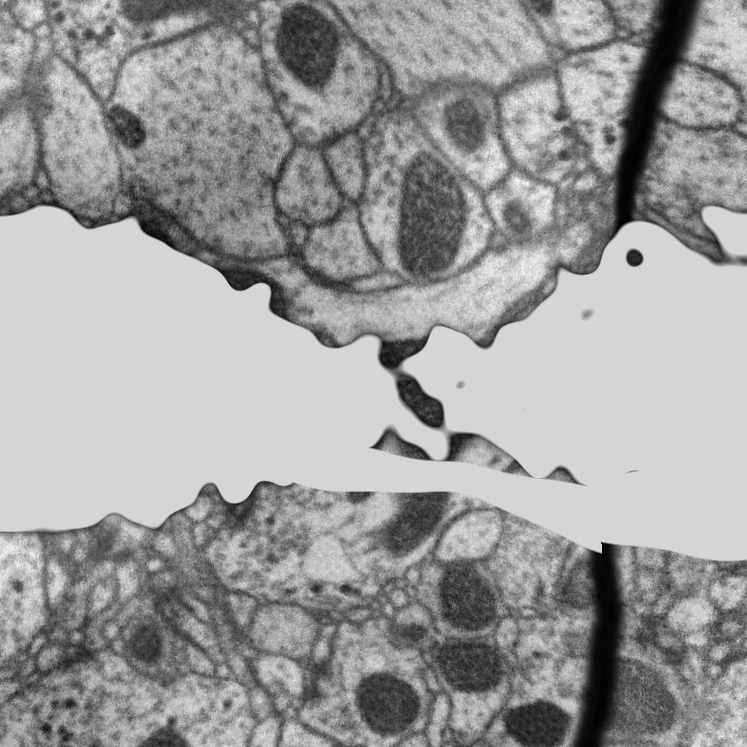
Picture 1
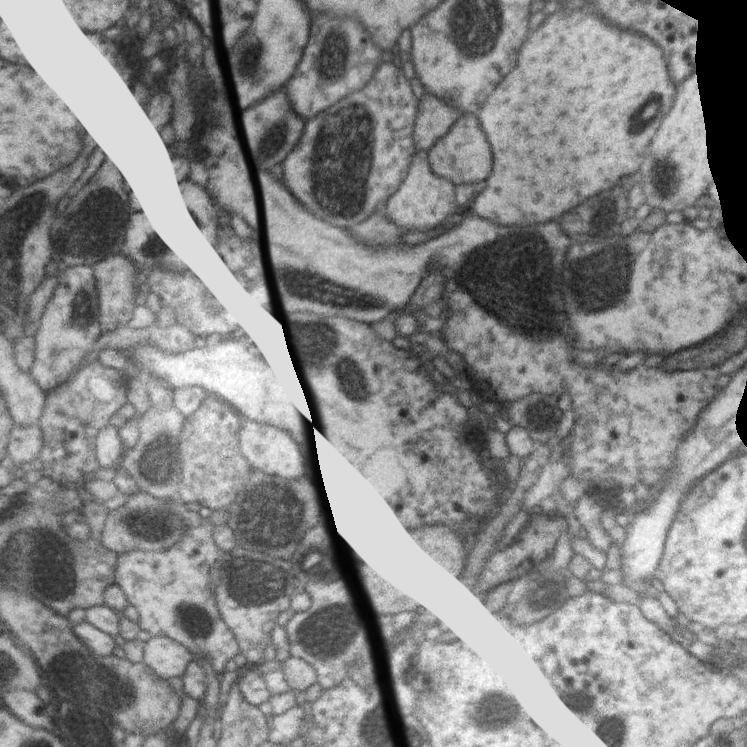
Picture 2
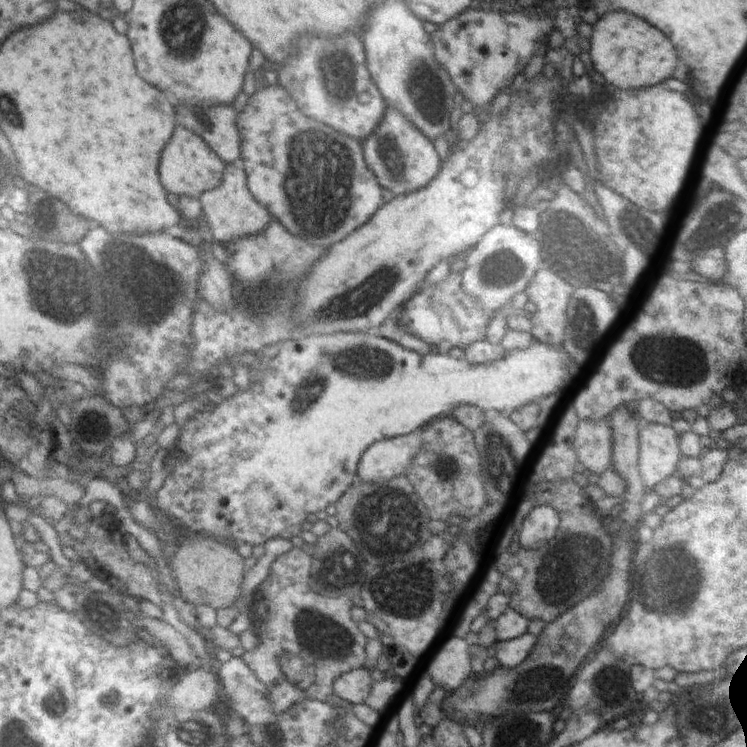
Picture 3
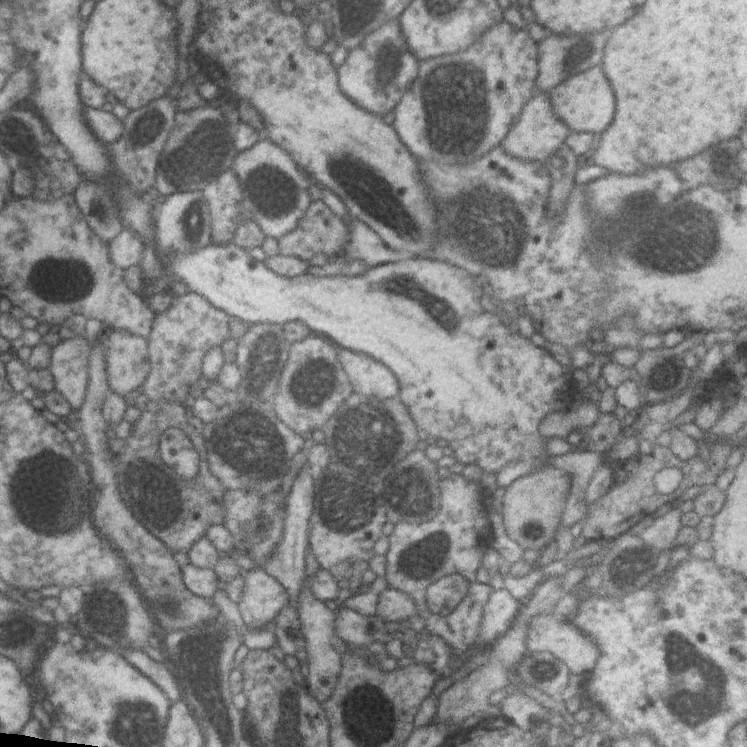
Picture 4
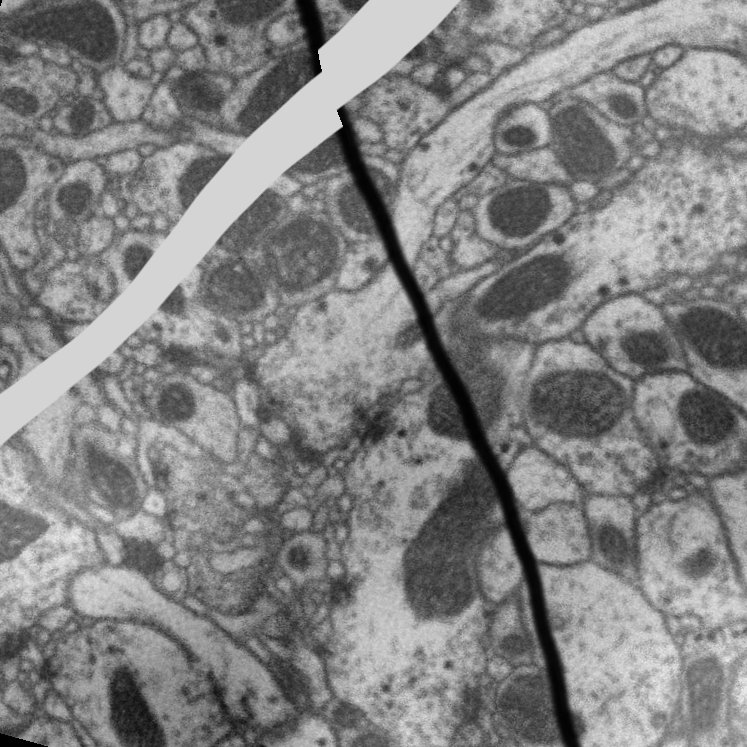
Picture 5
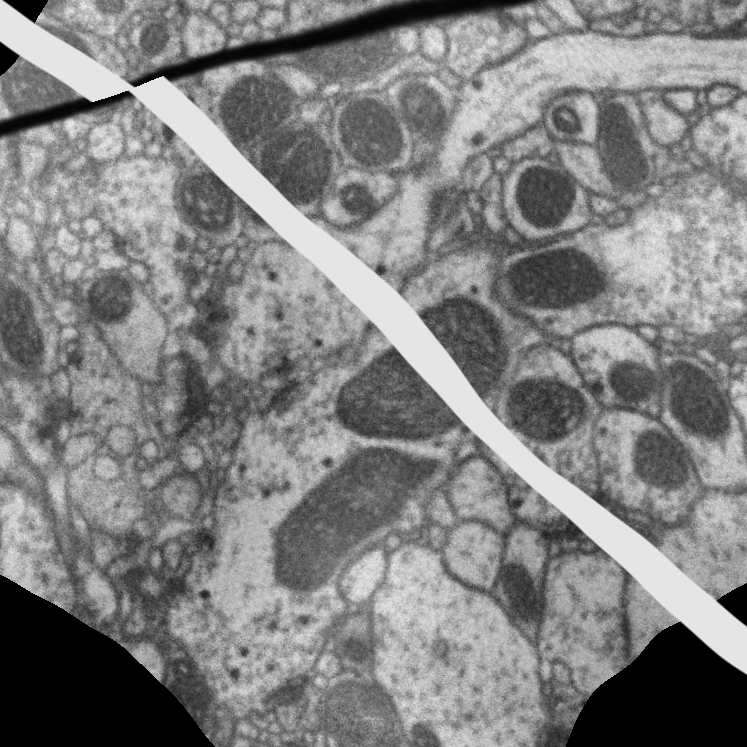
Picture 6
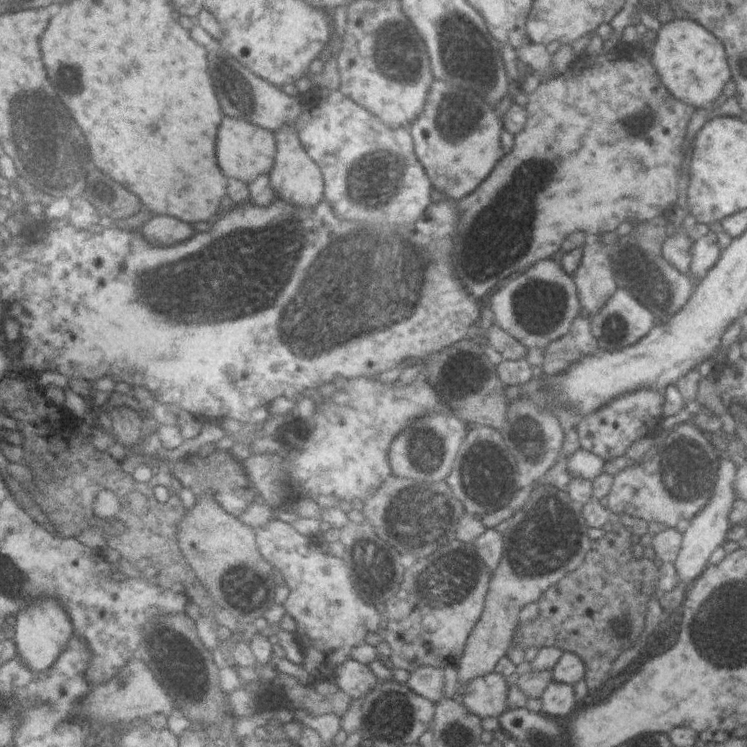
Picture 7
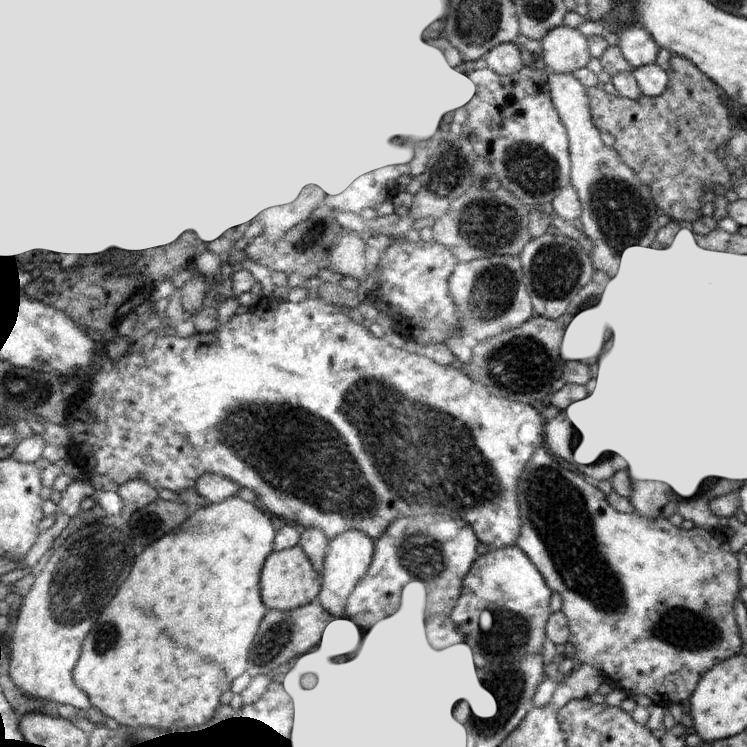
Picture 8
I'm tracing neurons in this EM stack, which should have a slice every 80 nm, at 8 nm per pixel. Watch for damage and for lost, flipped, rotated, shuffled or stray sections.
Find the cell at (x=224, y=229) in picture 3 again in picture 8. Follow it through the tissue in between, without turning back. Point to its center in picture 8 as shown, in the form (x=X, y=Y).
(x=346, y=556)

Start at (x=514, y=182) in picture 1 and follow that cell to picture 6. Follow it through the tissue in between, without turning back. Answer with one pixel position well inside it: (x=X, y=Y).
(x=618, y=365)

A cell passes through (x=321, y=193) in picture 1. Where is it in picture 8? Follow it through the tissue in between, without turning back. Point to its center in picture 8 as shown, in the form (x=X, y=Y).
(x=288, y=579)

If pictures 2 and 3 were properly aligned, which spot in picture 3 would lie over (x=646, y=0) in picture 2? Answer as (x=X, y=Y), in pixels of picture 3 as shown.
(x=16, y=7)

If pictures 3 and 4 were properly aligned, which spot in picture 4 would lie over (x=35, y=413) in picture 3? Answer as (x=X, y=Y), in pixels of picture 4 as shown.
(x=716, y=366)

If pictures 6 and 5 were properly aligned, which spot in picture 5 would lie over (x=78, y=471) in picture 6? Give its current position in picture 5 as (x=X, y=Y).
(x=195, y=574)

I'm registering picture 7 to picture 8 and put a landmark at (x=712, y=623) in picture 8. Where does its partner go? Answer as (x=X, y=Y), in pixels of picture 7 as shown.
(x=670, y=131)

